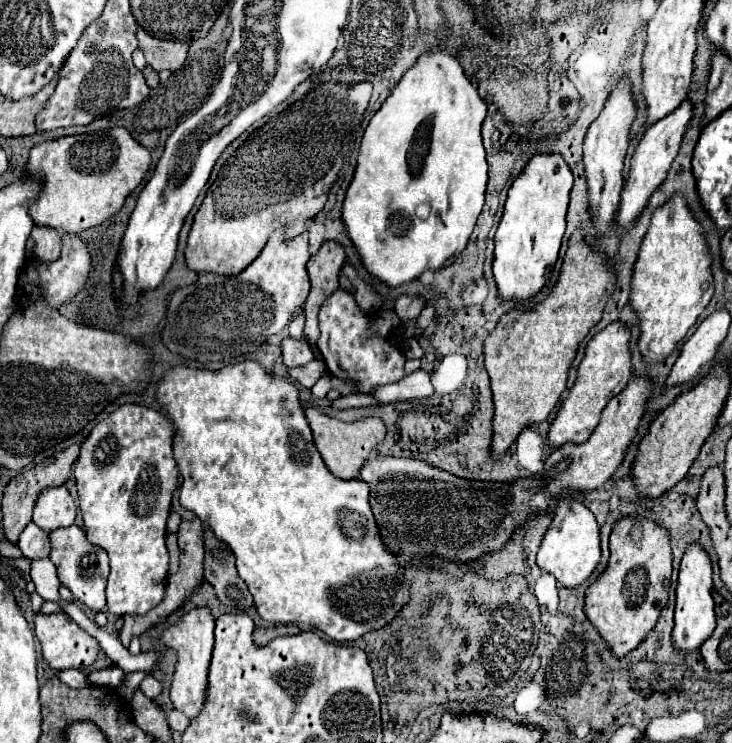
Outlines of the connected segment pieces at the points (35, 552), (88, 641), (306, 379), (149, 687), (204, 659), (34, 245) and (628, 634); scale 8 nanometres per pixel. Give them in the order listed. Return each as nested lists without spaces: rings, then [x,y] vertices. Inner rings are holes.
[[[30,522],[22,530],[22,534],[18,538],[18,548],[30,560],[48,558],[50,556],[50,538],[48,538],[48,532],[38,528],[34,522]]]
[[[64,612],[60,614],[38,614],[34,616],[34,628],[36,628],[36,636],[40,640],[42,646],[42,656],[44,662],[54,668],[54,670],[66,670],[66,668],[76,668],[76,670],[88,670],[92,668],[92,664],[98,660],[100,654],[100,644],[94,636],[90,636],[86,630],[82,630],[70,616],[66,616]]]
[[[312,360],[300,368],[292,368],[288,370],[290,372],[290,378],[296,380],[298,384],[306,386],[306,388],[312,388],[326,372],[326,364],[322,360]]]
[[[146,676],[146,678],[142,680],[142,684],[140,684],[140,690],[144,692],[146,698],[156,700],[158,694],[160,694],[160,690],[162,690],[162,686],[160,686],[160,682],[158,682],[154,676]]]
[[[194,608],[190,610],[176,626],[164,630],[162,642],[170,648],[176,650],[178,662],[176,662],[176,672],[172,680],[172,690],[170,698],[176,710],[186,714],[192,720],[202,712],[204,700],[206,700],[206,690],[208,690],[208,664],[214,648],[214,618],[208,608]]]
[[[36,226],[28,240],[26,256],[40,256],[40,260],[56,260],[60,256],[60,232],[48,226]]]
[[[622,518],[614,524],[610,536],[608,568],[586,590],[584,612],[616,658],[628,656],[654,630],[658,616],[668,602],[670,574],[672,574],[672,550],[666,528],[650,520],[634,518]],[[632,530],[642,532],[640,546],[626,542],[626,534]]]

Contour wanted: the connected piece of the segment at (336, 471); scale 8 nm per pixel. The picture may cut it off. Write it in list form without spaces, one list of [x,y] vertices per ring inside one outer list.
[[[306,408],[306,418],[314,432],[314,444],[316,444],[318,452],[322,454],[328,470],[342,480],[352,480],[352,478],[360,476],[360,468],[378,450],[378,446],[382,444],[382,440],[386,436],[386,426],[380,418],[360,418],[356,422],[348,424],[338,418],[330,418],[316,408]]]

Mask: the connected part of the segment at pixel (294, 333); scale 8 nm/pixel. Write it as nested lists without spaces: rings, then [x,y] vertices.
[[[302,316],[294,318],[294,320],[288,324],[288,330],[290,330],[290,338],[294,338],[294,340],[302,340],[302,342],[308,342],[308,338],[304,336],[304,318],[302,318]]]

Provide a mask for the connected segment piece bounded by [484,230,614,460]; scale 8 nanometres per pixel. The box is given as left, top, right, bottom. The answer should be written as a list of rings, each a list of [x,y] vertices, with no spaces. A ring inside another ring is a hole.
[[[576,230],[568,242],[560,278],[550,296],[530,312],[504,314],[484,340],[486,370],[494,398],[494,434],[490,444],[494,460],[516,442],[524,426],[538,426],[558,406],[578,344],[602,318],[604,304],[614,290],[612,274],[612,268],[584,244],[582,232]]]

